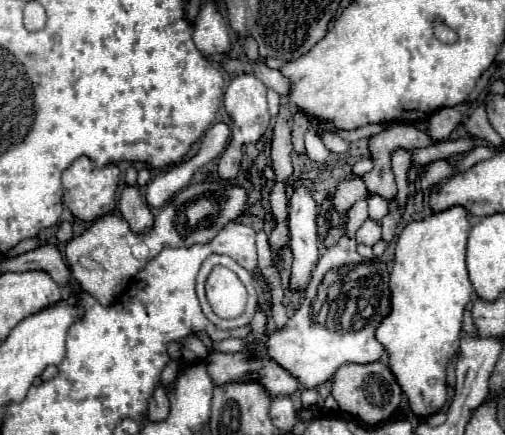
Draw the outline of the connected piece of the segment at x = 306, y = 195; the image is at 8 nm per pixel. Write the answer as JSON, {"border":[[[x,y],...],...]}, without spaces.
{"border":[[[304,184],[294,188],[288,202],[288,228],[290,246],[294,254],[292,262],[292,288],[304,288],[312,268],[318,260],[318,234],[316,234],[316,202],[312,190]]]}

